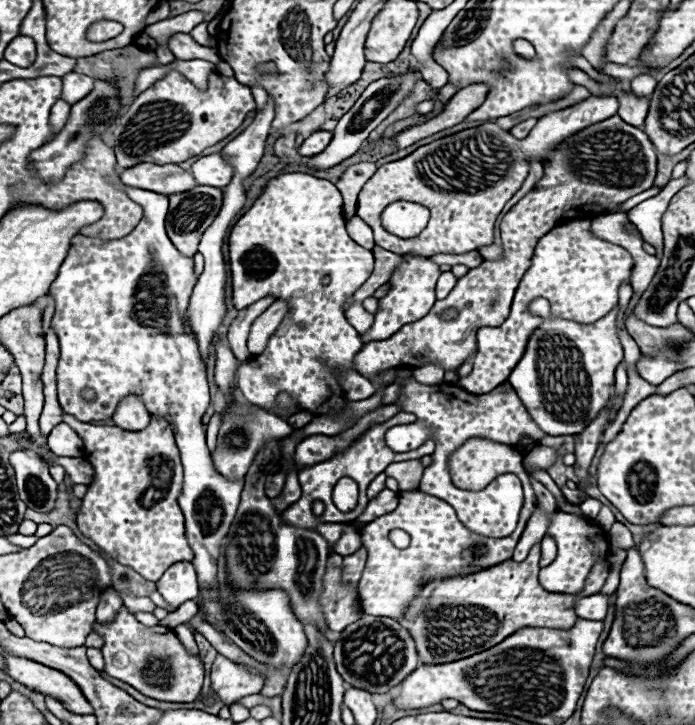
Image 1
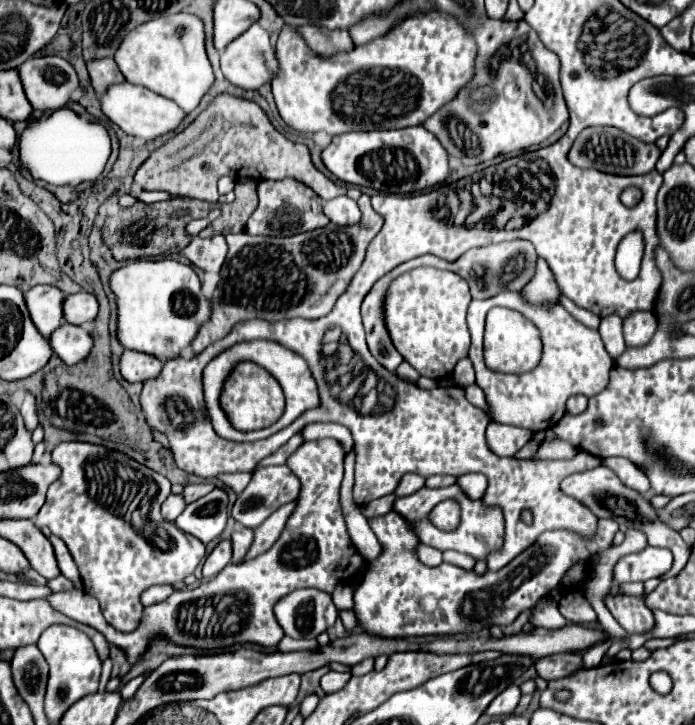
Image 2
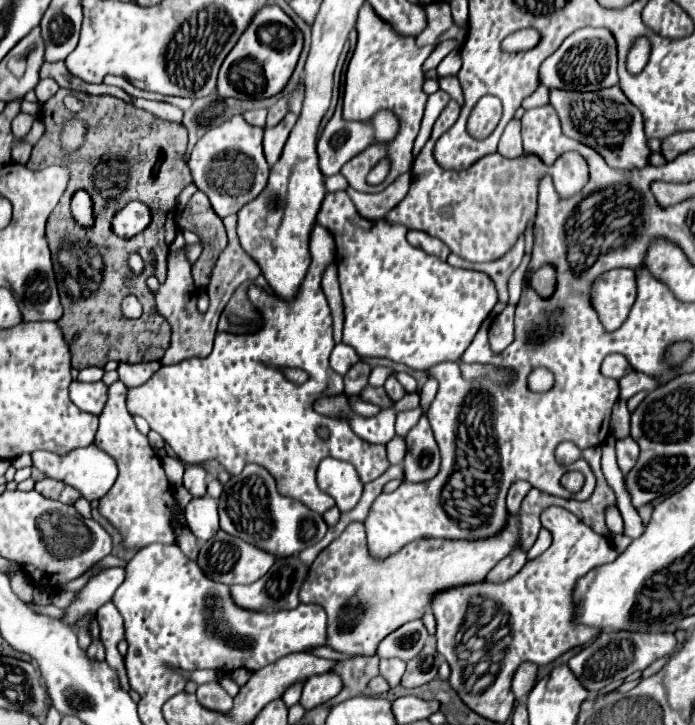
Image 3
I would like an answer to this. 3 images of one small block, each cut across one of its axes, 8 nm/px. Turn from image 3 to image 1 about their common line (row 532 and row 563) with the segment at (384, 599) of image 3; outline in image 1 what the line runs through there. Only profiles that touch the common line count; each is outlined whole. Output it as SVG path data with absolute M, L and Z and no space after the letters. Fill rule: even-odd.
M540 544L530 550L524 562L506 560L500 566L490 566L486 570L432 580L420 586L416 598L408 604L404 618L398 622L410 632L416 642L418 658L422 664L444 664L468 658L472 654L484 652L500 644L504 638L514 634L524 626L540 626L540 628L560 628L568 630L578 620L572 610L574 600L578 596L596 594L606 582L610 564L606 560L598 562L586 578L586 586L580 594L552 594L546 592L538 584L538 560L540 560ZM360 546L354 554L344 556L344 560L342 560L342 580L346 584L358 584L358 578L360 578L362 570L364 570L367 554L366 548ZM504 616L506 616L506 632L504 632Z

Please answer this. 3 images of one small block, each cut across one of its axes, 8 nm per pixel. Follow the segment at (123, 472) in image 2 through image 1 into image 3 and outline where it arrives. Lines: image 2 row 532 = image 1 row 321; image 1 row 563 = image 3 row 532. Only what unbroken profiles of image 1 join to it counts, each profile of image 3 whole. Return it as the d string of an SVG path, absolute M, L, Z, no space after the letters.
M210 496L192 498L186 504L184 514L186 514L186 522L190 524L192 534L200 542L210 540L220 530L220 524L218 524L218 502L214 498L210 498Z

